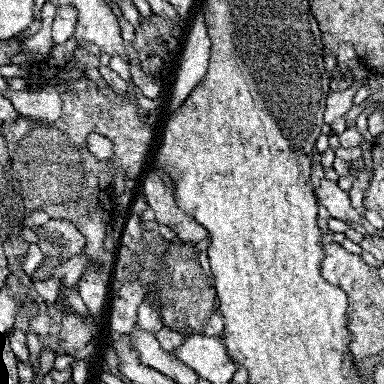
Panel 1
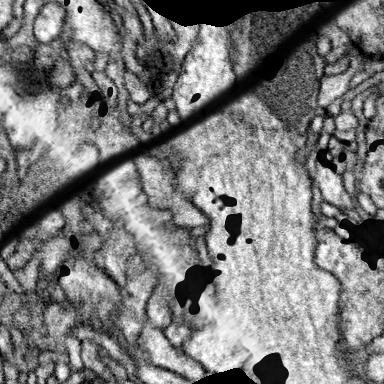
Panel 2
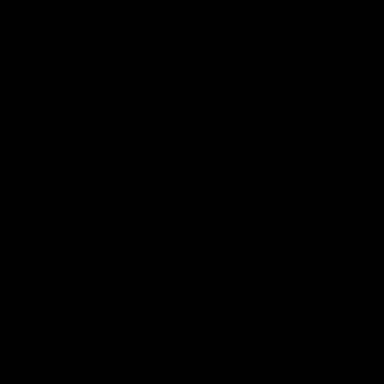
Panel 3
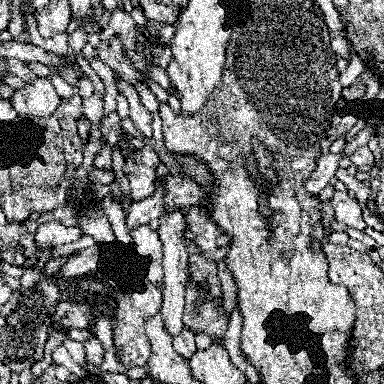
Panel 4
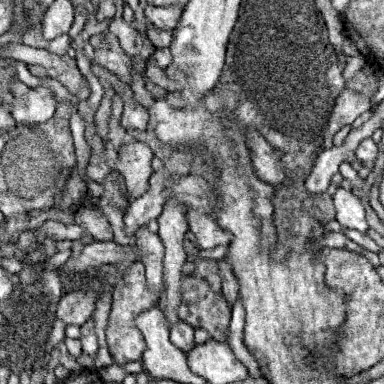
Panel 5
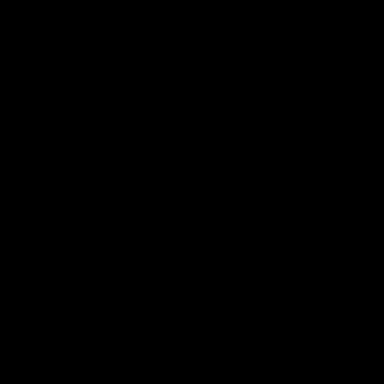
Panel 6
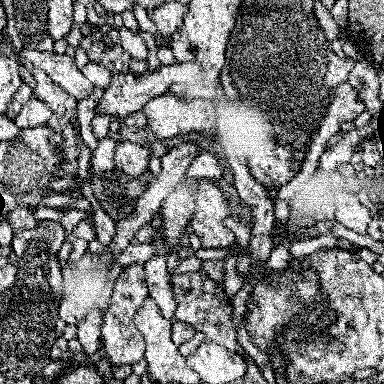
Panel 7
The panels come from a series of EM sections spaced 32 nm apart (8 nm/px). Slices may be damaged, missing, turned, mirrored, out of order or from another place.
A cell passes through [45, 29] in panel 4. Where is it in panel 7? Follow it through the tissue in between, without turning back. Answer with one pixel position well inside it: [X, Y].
[61, 10]

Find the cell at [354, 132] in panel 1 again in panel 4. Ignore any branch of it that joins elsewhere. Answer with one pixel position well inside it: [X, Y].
[363, 156]

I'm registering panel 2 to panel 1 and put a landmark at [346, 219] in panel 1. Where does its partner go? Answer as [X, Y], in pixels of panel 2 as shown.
[339, 203]

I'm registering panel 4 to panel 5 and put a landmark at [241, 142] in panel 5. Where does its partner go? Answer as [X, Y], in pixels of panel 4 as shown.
[240, 144]

